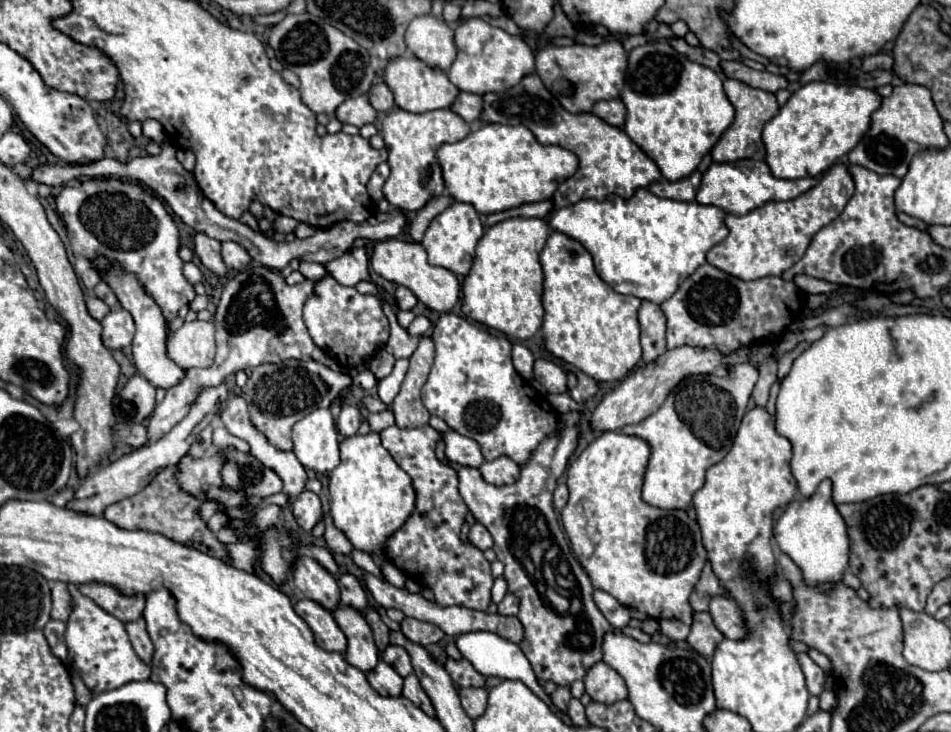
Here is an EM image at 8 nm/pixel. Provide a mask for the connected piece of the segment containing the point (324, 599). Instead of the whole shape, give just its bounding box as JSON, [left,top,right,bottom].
[295,556,339,610]

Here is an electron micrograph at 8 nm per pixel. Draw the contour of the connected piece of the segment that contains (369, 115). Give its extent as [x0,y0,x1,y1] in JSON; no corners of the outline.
[335,94,377,128]

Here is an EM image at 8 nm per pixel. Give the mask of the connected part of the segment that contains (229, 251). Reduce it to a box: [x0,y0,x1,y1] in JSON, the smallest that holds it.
[221,242,251,272]

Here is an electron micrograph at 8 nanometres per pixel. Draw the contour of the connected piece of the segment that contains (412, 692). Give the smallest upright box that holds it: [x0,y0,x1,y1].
[403,674,435,716]

